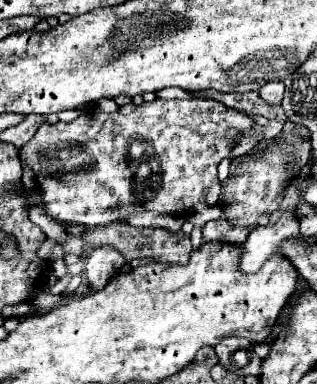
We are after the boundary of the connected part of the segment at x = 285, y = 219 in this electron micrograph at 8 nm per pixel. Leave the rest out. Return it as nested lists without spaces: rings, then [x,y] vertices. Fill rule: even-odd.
[[[288,187],[282,201],[290,201],[288,205],[280,207],[276,213],[270,215],[270,223],[264,227],[256,227],[242,245],[240,257],[240,271],[242,273],[256,273],[262,269],[266,259],[278,251],[284,239],[298,235],[298,219],[294,215],[296,203],[300,201],[300,193],[296,187]]]

